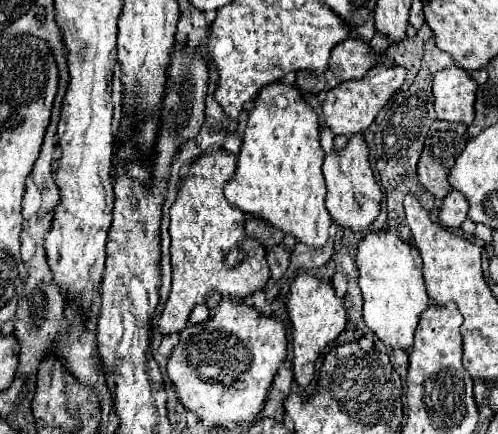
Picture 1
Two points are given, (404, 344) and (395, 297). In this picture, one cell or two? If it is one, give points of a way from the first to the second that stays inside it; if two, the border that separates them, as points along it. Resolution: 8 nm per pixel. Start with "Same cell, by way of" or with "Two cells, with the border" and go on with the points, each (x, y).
Same cell, by way of (405, 339)

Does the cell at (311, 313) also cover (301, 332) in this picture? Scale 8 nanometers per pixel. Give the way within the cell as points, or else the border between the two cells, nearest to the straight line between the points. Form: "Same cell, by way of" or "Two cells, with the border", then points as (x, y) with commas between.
Same cell, by way of (307, 323)

